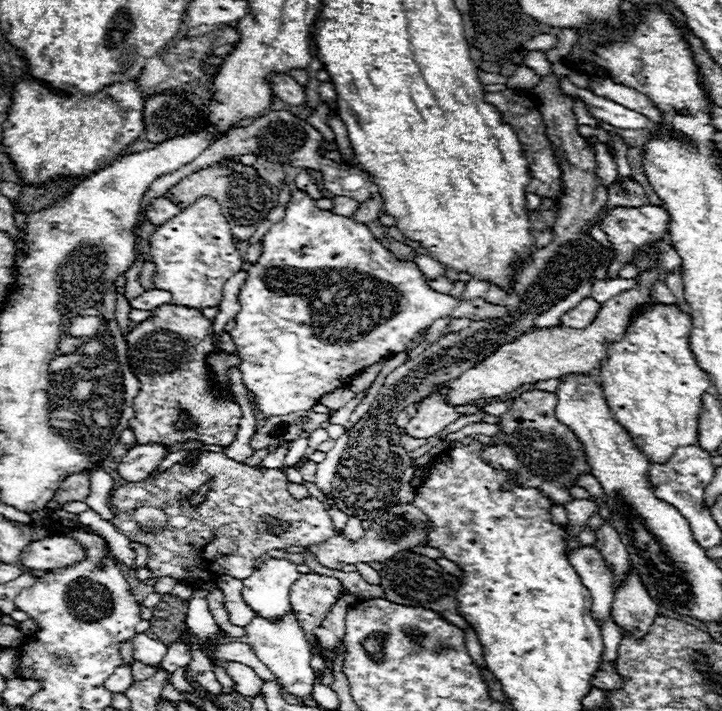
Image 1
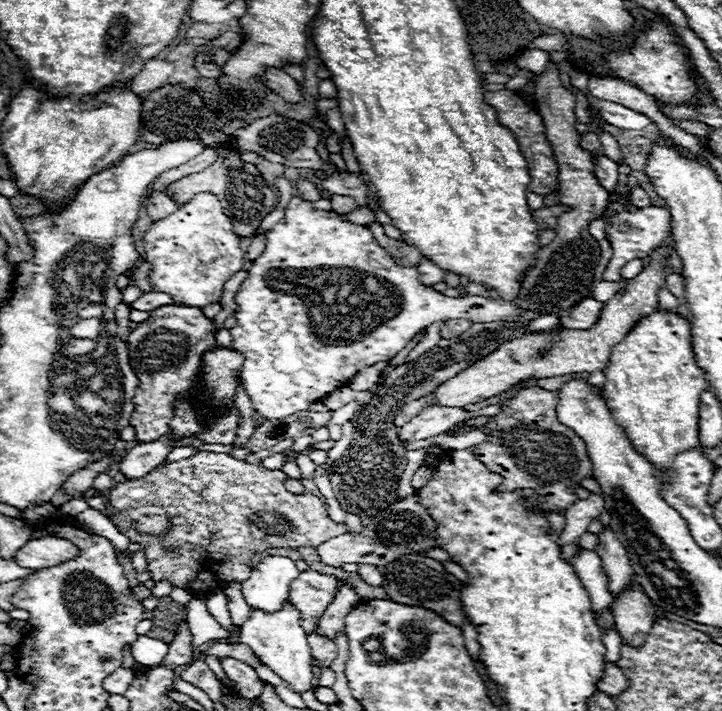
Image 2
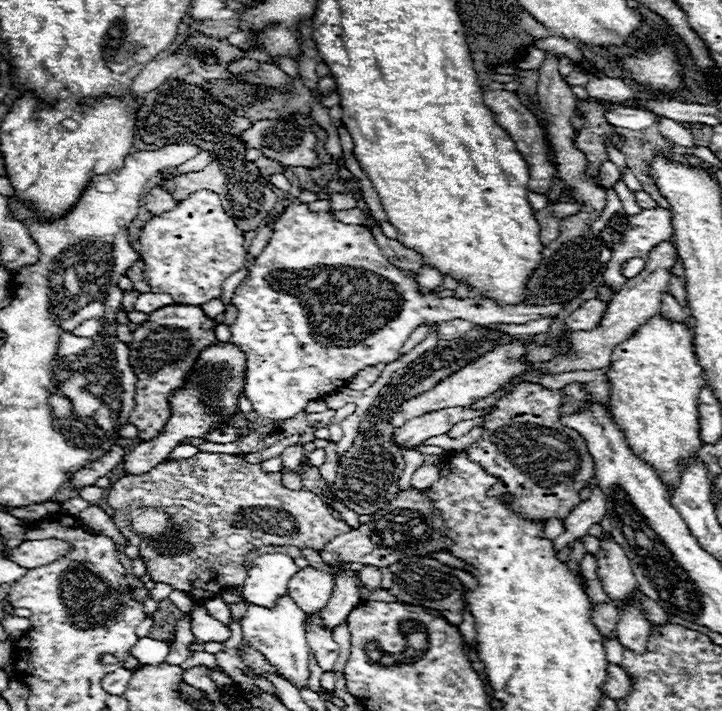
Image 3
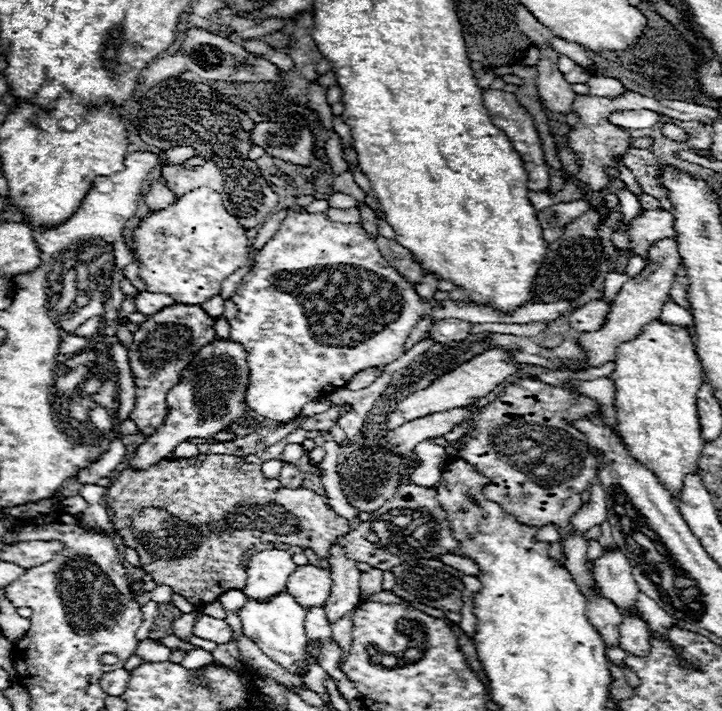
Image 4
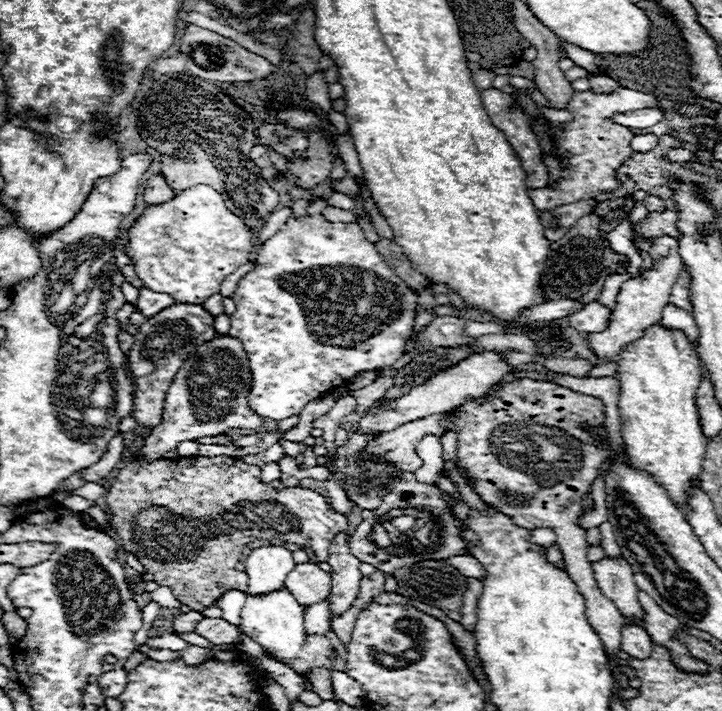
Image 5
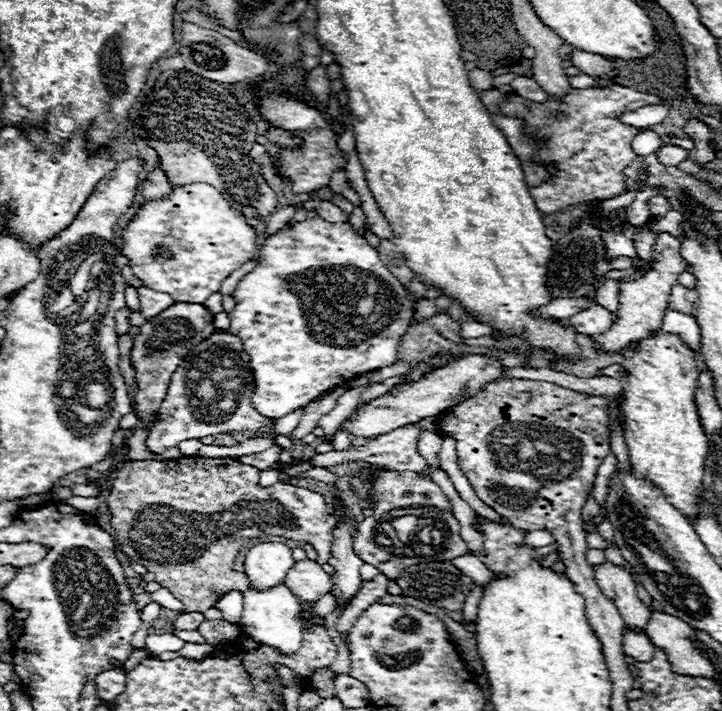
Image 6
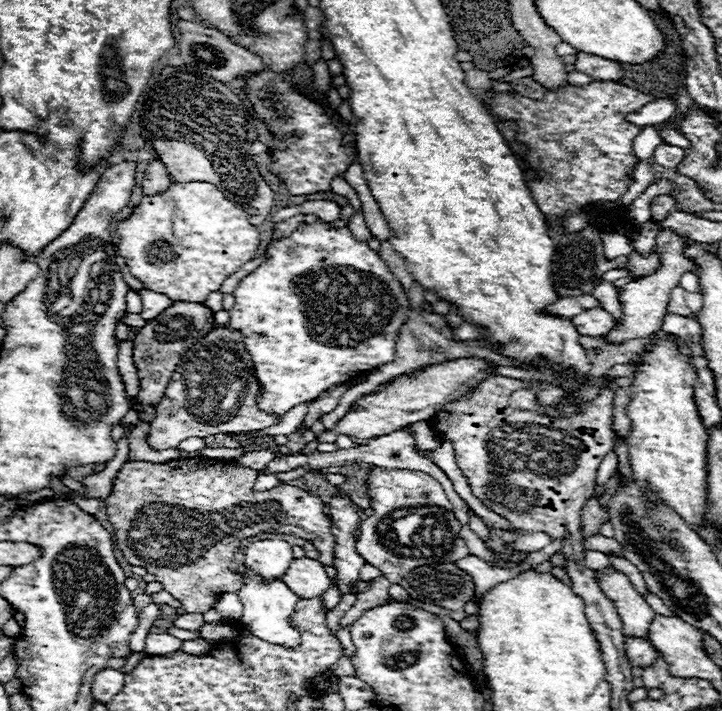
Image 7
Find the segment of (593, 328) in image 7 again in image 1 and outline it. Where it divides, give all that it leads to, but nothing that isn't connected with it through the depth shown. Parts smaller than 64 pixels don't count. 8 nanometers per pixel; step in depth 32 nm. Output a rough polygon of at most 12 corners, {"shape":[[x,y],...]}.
{"shape":[[584,298],[568,310],[560,324],[572,328],[588,326],[600,310],[592,298]]}

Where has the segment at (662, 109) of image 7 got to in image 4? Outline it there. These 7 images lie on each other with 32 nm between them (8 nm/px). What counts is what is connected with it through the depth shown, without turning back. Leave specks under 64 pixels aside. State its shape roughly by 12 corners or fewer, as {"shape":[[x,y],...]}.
{"shape":[[616,110],[608,120],[628,130],[650,128],[660,122],[652,110]]}

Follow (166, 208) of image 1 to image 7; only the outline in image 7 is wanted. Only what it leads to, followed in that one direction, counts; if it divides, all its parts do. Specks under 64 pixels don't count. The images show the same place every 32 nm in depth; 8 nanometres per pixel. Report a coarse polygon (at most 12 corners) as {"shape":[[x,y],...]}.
{"shape":[[158,158],[148,166],[144,196],[168,190],[170,178]]}

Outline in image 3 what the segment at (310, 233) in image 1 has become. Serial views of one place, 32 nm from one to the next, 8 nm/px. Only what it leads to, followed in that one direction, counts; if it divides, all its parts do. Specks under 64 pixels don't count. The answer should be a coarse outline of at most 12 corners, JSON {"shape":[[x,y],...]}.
{"shape":[[292,200],[232,298],[244,394],[286,420],[422,324],[564,304],[422,294]]}

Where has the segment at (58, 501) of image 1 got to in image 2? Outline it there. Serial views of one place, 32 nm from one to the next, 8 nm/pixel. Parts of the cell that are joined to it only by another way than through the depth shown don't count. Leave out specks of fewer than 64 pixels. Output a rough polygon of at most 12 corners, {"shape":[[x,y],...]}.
{"shape":[[112,456],[74,472],[62,484],[68,500],[82,498],[94,476],[106,472]]}

